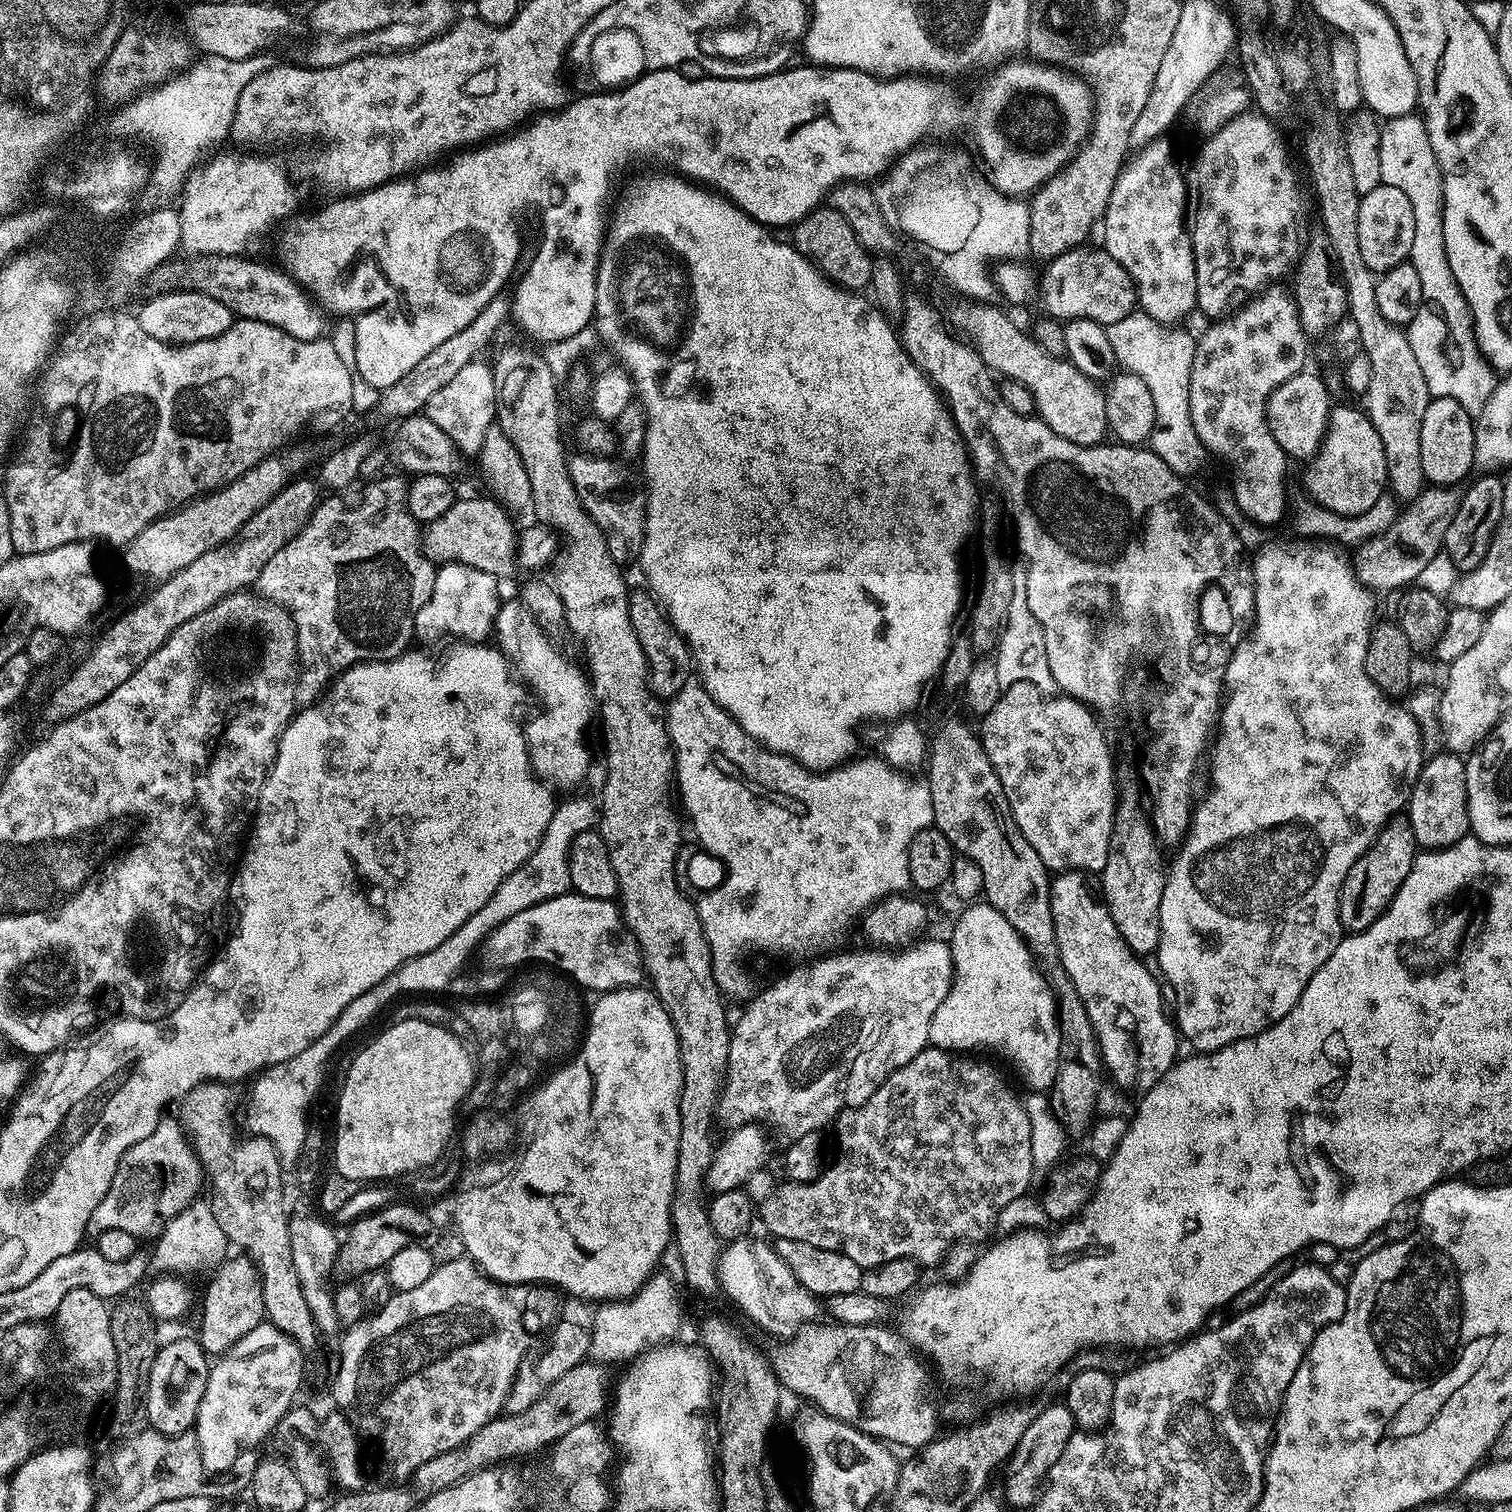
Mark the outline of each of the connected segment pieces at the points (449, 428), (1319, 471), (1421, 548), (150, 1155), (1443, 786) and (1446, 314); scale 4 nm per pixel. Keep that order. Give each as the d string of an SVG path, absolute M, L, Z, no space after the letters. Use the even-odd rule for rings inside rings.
M475 360L458 370L455 377L450 378L441 390L430 398L424 411L426 415L443 433L451 438L452 443L463 454L479 455L482 442L485 441L486 430L493 427L496 418L496 399L494 398L494 382L491 367Z
M1359 407L1331 409L1324 437L1314 456L1307 461L1304 484L1316 504L1342 516L1356 516L1374 506L1386 492L1388 467L1382 438Z
M1428 486L1418 499L1411 501L1408 508L1397 515L1386 531L1360 544L1354 552L1354 567L1365 585L1373 590L1379 588L1403 589L1419 578L1430 560L1442 551L1446 530L1458 514L1462 492L1456 486Z
M161 1119L150 1138L142 1138L142 1142L126 1150L111 1193L98 1202L98 1210L94 1210L92 1215L90 1228L93 1233L99 1234L111 1228L137 1234L155 1233L163 1229L174 1213L188 1208L199 1197L196 1195L200 1192L200 1180L202 1184L200 1162L184 1135L184 1129L175 1119L168 1119Z
M1440 752L1425 759L1424 767L1420 769L1420 776L1412 788L1412 797L1406 805L1406 815L1412 823L1412 833L1416 835L1417 845L1424 850L1449 848L1464 836L1469 835L1468 827L1468 795L1466 794L1465 761L1455 753Z
M1419 115L1393 116L1383 121L1378 142L1381 184L1394 186L1410 198L1414 214L1414 242L1410 263L1418 270L1422 282L1422 306L1406 326L1410 350L1422 366L1429 397L1454 398L1462 410L1475 418L1482 414L1482 406L1496 388L1497 369L1488 363L1476 341L1472 311L1450 270L1444 245L1444 176L1434 158L1428 131Z

